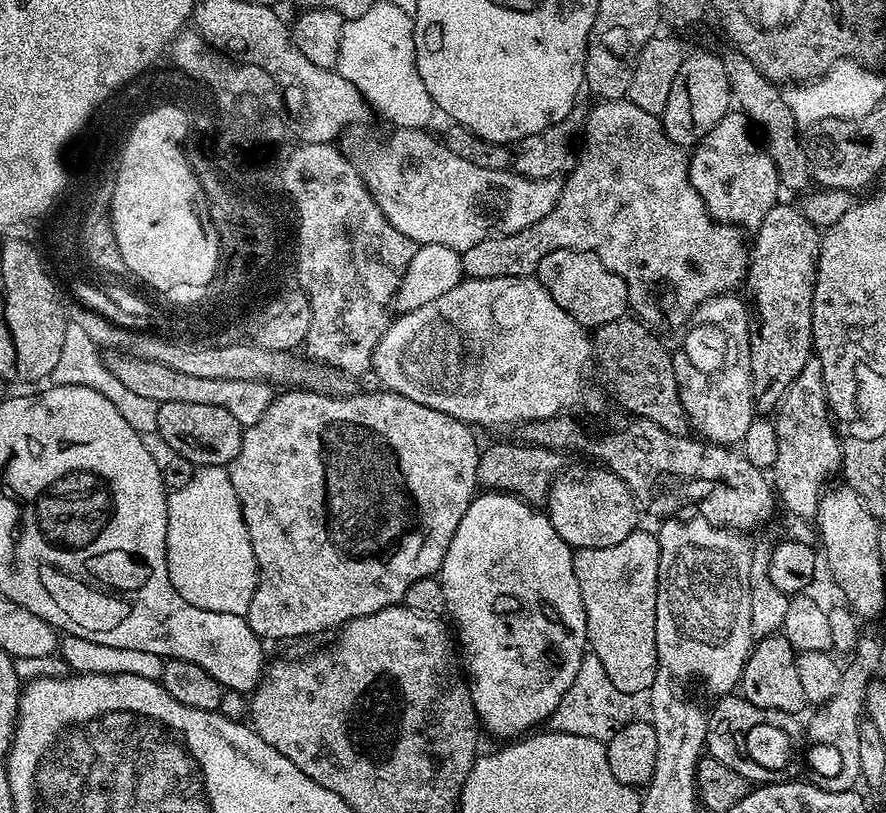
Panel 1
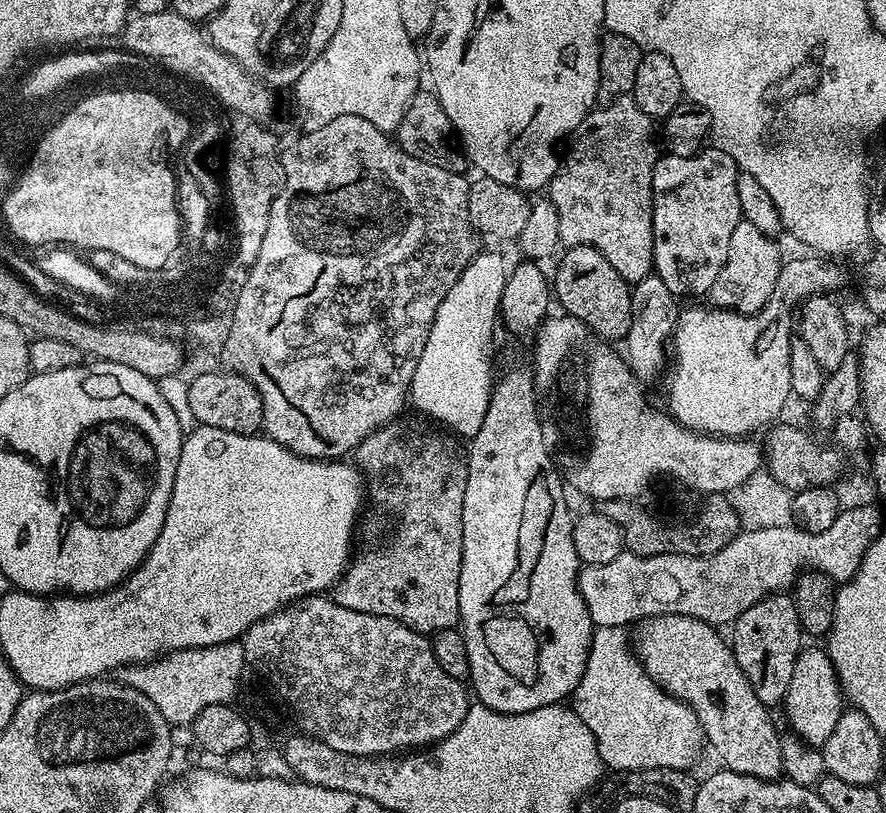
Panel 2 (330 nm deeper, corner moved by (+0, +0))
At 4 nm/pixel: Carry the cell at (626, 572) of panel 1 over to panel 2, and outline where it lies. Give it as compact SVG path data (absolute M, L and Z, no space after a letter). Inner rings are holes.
M649 616L639 621L634 632L634 651L640 657L640 664L650 674L650 678L663 692L669 692L674 698L688 704L694 710L704 730L704 738L709 749L716 751L723 767L730 772L746 774L759 780L779 780L785 771L782 758L782 733L772 721L769 705L764 704L754 694L754 686L742 674L732 645L719 636L713 625L696 620L692 616Z

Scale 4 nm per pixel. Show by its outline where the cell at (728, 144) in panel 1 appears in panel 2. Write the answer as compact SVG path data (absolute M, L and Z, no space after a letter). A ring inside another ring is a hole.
M715 146L705 147L694 156L664 154L657 159L652 171L652 225L654 226L654 262L652 267L654 275L662 278L666 290L670 290L672 296L677 298L701 296L701 298L704 298L707 297L708 292L714 286L714 278L718 278L718 270L722 270L722 266L726 262L726 254L730 254L730 238L734 235L734 226L738 226L742 219L740 203L738 202L739 177L740 172L736 167L734 158L730 158L730 154L726 154L721 148Z

